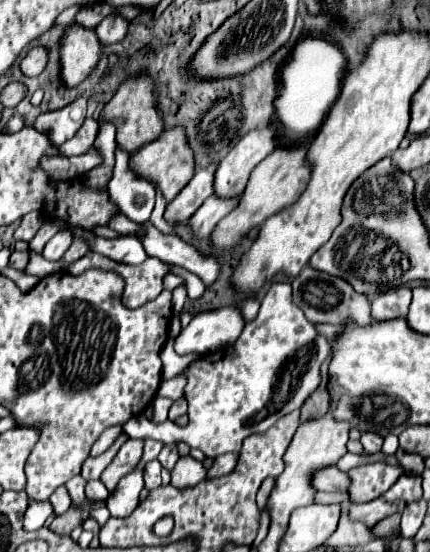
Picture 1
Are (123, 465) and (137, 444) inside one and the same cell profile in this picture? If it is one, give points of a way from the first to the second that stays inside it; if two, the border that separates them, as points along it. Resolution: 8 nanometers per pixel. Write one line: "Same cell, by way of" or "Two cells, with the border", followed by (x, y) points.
Same cell, by way of (122, 452)

